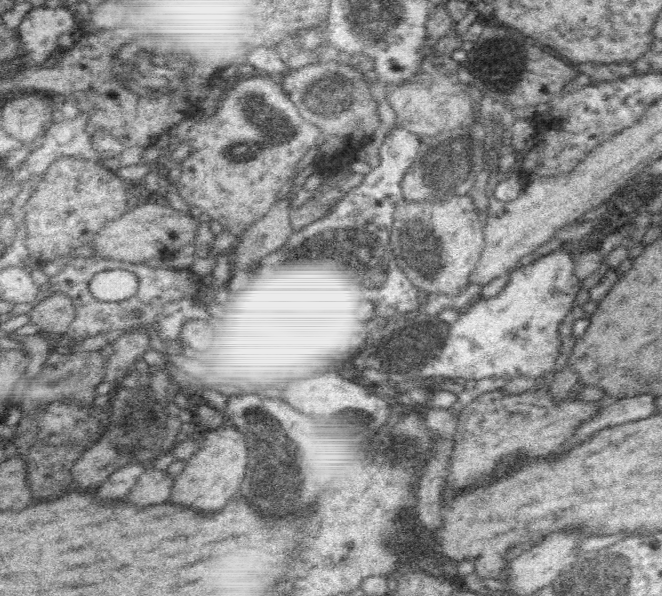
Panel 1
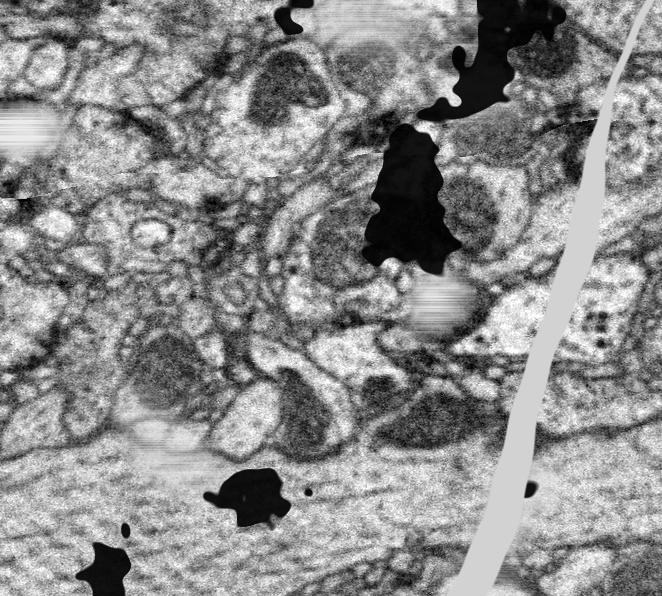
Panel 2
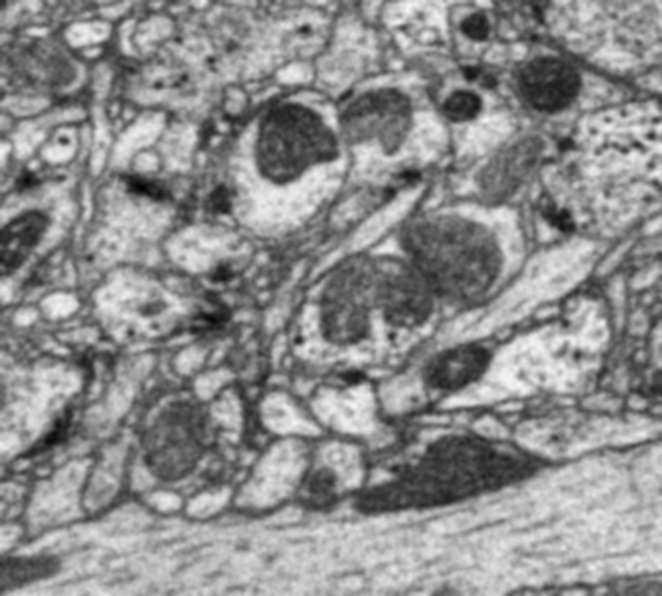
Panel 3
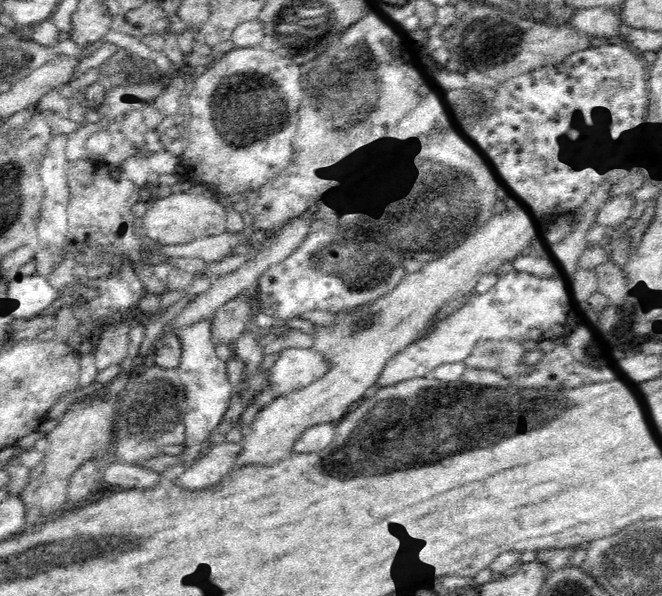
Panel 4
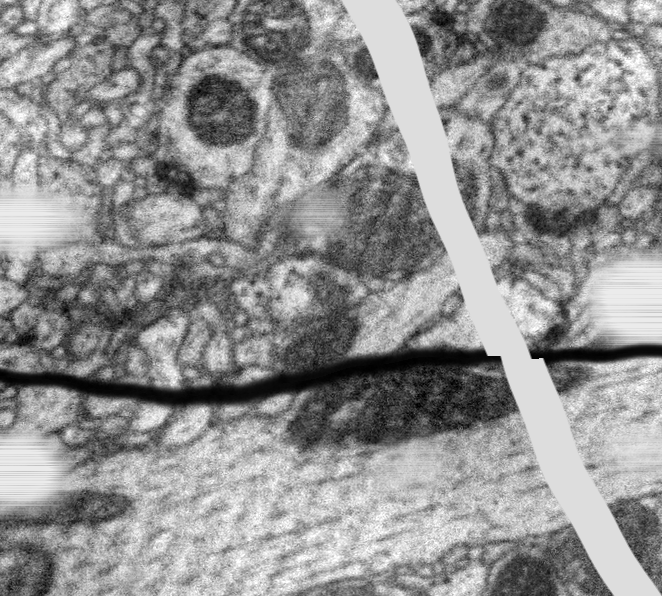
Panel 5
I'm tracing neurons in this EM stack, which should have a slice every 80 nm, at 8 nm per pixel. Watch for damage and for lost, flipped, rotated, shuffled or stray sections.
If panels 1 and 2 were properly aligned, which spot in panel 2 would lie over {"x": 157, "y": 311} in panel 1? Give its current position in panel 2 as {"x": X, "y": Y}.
{"x": 192, "y": 260}

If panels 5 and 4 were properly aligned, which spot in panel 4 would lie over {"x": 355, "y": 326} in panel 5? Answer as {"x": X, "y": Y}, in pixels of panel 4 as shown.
{"x": 386, "y": 306}

